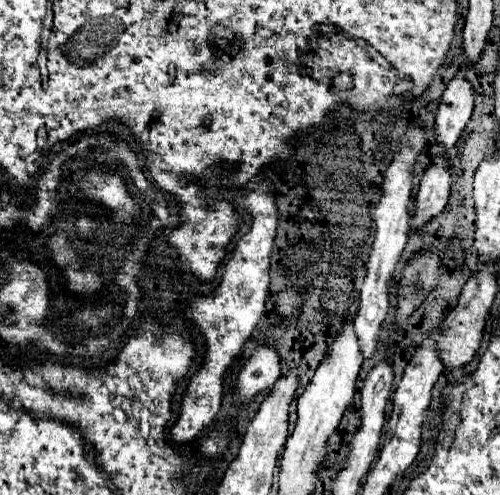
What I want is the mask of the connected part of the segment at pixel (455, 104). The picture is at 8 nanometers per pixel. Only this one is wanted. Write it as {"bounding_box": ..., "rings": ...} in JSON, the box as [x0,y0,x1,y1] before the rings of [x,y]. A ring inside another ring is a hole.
{"bounding_box":[434,73,474,149],"rings":[[[458,73],[444,91],[436,113],[434,131],[436,131],[436,143],[440,147],[452,149],[458,145],[470,121],[472,109],[474,109],[472,83],[462,73]]]}

